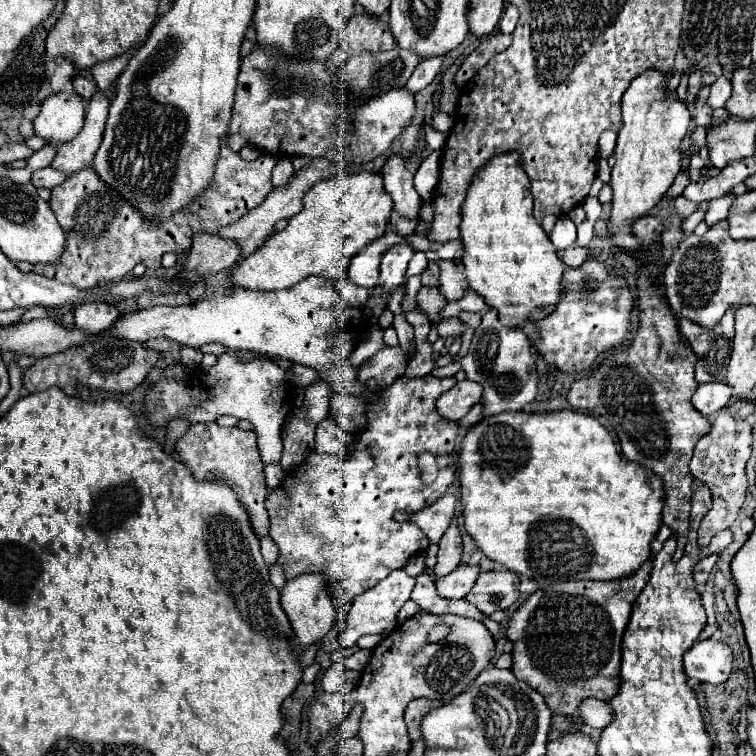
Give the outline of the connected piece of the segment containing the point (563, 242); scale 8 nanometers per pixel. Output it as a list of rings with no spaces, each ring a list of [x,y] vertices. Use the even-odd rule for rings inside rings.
[[[567,215],[559,217],[557,223],[555,223],[555,227],[553,227],[553,231],[549,233],[549,237],[551,237],[555,249],[559,249],[559,251],[571,247],[571,245],[575,243],[575,235],[577,235],[575,223],[573,223]]]

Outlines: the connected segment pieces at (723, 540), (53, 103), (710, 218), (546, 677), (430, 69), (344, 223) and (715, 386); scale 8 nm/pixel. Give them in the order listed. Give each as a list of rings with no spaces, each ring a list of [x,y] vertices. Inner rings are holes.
[[[725,529],[725,531],[719,531],[717,535],[715,535],[715,539],[705,547],[705,551],[707,551],[707,555],[713,555],[713,553],[719,553],[719,551],[723,551],[729,543],[731,543],[731,531],[729,529]]]
[[[53,93],[41,103],[41,113],[35,117],[35,135],[53,143],[71,141],[83,127],[85,103],[77,93]]]
[[[727,193],[727,195],[723,195],[723,197],[715,199],[715,201],[709,201],[709,211],[705,213],[707,225],[713,225],[713,223],[717,223],[721,219],[727,219],[733,201],[735,201],[733,193]]]
[[[649,557],[633,575],[629,577],[621,577],[621,579],[615,579],[615,581],[577,581],[577,579],[569,579],[569,581],[559,581],[559,583],[553,583],[553,585],[547,585],[539,591],[535,591],[511,617],[509,621],[509,627],[505,631],[505,637],[509,637],[513,641],[513,675],[521,681],[525,681],[527,685],[531,685],[537,693],[541,693],[545,697],[545,703],[549,705],[549,709],[553,713],[563,713],[563,715],[569,715],[573,717],[573,721],[577,723],[575,729],[569,729],[569,731],[579,731],[579,725],[581,725],[581,719],[577,715],[577,703],[585,697],[597,697],[597,699],[609,699],[609,695],[613,695],[613,691],[617,691],[617,667],[621,665],[621,635],[625,631],[625,623],[629,621],[629,611],[637,599],[637,595],[641,593],[641,587],[645,587],[645,583],[649,581],[649,571],[651,571],[651,563],[653,559]]]
[[[435,55],[435,57],[421,59],[419,65],[415,67],[415,71],[413,71],[409,83],[407,83],[407,89],[409,89],[411,93],[423,91],[423,89],[435,79],[435,75],[439,73],[441,63],[443,63],[443,55]]]
[[[359,171],[319,181],[307,191],[303,211],[291,217],[281,233],[269,235],[263,247],[233,267],[231,283],[233,287],[271,291],[291,287],[309,275],[345,279],[353,255],[387,231],[391,211],[393,199],[383,187],[381,173]]]
[[[701,383],[691,399],[701,415],[713,415],[731,399],[731,387],[725,383]]]

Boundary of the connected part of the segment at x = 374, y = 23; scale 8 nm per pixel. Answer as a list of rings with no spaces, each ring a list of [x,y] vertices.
[[[367,11],[355,13],[341,31],[339,47],[347,51],[349,57],[359,55],[361,51],[385,51],[397,47],[397,39],[389,29],[387,15],[373,17]]]

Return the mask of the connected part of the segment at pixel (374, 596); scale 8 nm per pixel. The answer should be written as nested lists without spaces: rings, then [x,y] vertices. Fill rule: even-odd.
[[[397,569],[397,571],[393,571],[393,575],[385,577],[381,583],[377,583],[377,587],[371,587],[363,595],[357,595],[351,605],[351,611],[347,615],[345,629],[339,635],[339,643],[343,647],[353,647],[361,635],[391,633],[397,627],[397,613],[403,607],[403,603],[409,599],[413,587],[415,587],[415,577],[407,575],[403,569]]]

